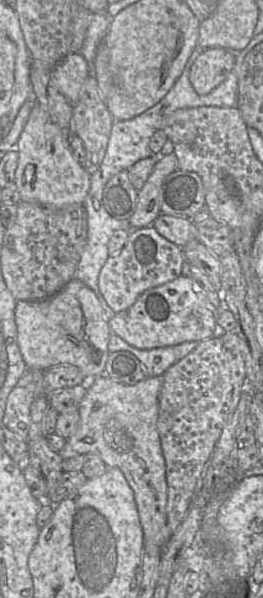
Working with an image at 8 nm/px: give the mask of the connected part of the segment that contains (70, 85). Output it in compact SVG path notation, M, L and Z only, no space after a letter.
M69 53L52 69L53 83L72 105L78 102L89 75L90 66L79 53Z

